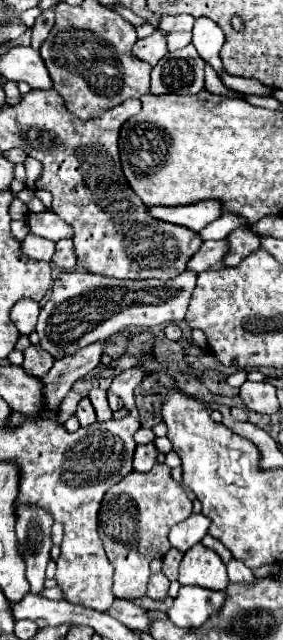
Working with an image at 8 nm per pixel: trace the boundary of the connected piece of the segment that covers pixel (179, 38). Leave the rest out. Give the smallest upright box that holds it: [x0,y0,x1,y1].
[165,32,191,50]

